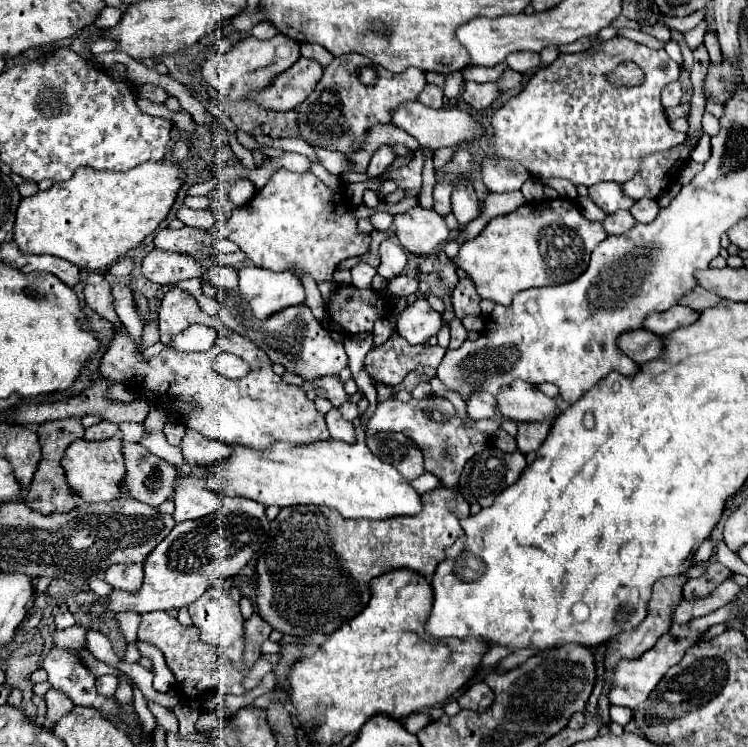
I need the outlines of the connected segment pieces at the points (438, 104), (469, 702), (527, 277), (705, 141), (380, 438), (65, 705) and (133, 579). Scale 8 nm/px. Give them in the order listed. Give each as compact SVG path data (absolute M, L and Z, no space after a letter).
M426 86L426 88L418 94L418 102L422 102L424 106L430 106L430 108L434 108L434 110L438 110L438 108L442 108L442 96L444 96L444 92L442 92L440 88L436 88L436 86Z
M474 682L472 686L468 686L468 690L458 698L460 708L466 710L474 710L474 712L484 712L492 706L494 702L494 692L490 690L490 686L486 682Z
M542 200L492 218L476 238L460 246L452 262L472 278L480 298L510 306L512 296L520 290L576 280L586 270L592 250L604 238L602 224L586 220L572 200Z
M702 134L698 146L692 150L692 156L690 156L694 162L700 162L704 164L708 158L710 158L710 136L708 134Z
M374 434L374 438L366 438L366 446L370 446L370 450L374 450L382 462L390 462L406 480L416 480L424 474L422 452L404 434Z
M50 688L46 692L46 704L48 704L48 722L50 722L50 726L54 726L62 716L66 716L74 708L70 698L66 698L66 694L62 694L60 690L54 690L54 688Z
M142 564L110 566L110 570L104 572L104 580L112 588L120 588L120 590L128 590L128 592L136 592L142 586L142 578L144 578Z

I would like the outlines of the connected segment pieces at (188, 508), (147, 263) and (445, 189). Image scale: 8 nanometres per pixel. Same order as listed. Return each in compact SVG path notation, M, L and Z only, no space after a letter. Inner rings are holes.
M182 478L182 482L176 488L174 502L176 502L176 512L174 520L184 522L184 520L198 520L206 514L212 514L214 510L220 508L220 496L206 490L202 482L196 478Z
M154 248L142 260L142 274L150 282L156 282L160 286L174 284L174 282L188 280L188 278L200 278L202 280L204 276L208 276L206 268L202 264L198 264L194 258L166 252L166 250L158 250L158 248Z
M442 182L442 184L434 186L434 210L440 216L452 212L452 208L450 208L450 194L452 194L452 184L450 182Z

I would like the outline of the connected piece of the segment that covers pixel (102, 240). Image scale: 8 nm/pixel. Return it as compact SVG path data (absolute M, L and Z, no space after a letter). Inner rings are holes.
M170 160L144 162L142 166L136 166L128 172L90 170L86 166L78 170L74 178L54 184L46 192L36 192L30 198L22 198L16 212L14 240L24 252L52 254L76 264L78 268L88 268L88 270L104 268L112 262L118 262L128 250L136 248L146 236L158 230L162 220L166 220L166 216L170 214L170 208L178 196L178 190L184 184L184 178L186 178L186 172Z

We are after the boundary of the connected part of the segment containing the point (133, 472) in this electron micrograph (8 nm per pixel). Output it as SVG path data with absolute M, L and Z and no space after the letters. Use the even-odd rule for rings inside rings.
M122 440L122 454L126 464L126 486L130 494L150 506L160 506L166 502L174 490L174 466L166 460L154 456L142 444L132 444Z

